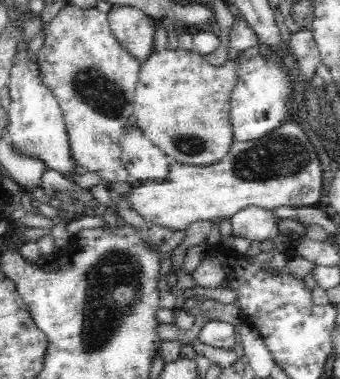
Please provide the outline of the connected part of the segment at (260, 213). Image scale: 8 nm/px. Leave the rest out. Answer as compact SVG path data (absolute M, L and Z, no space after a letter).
M249 205L233 213L230 220L233 227L232 234L235 236L263 242L279 234L278 219L272 209Z

